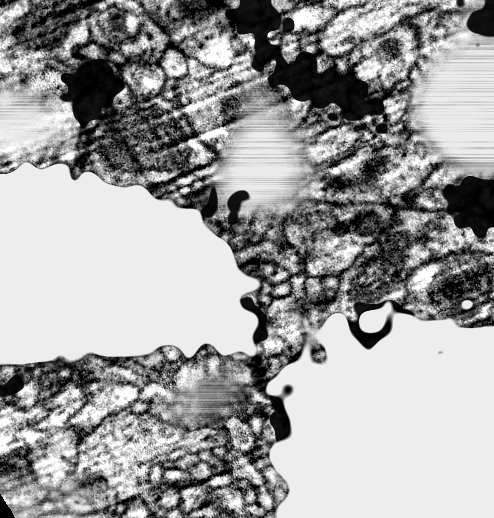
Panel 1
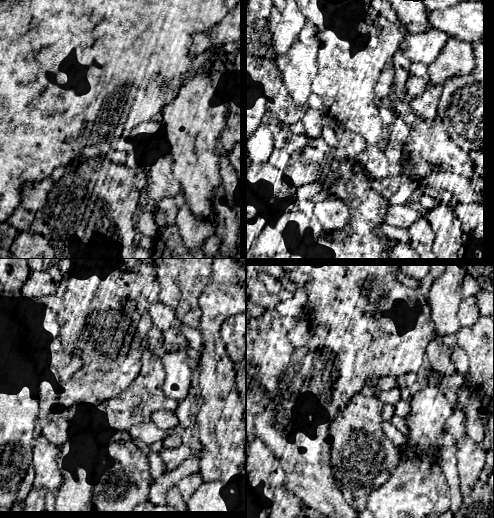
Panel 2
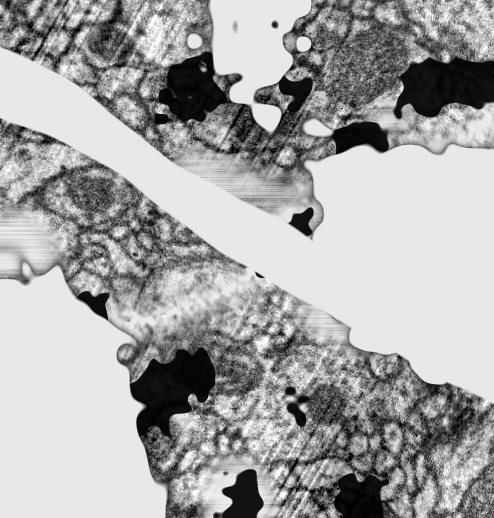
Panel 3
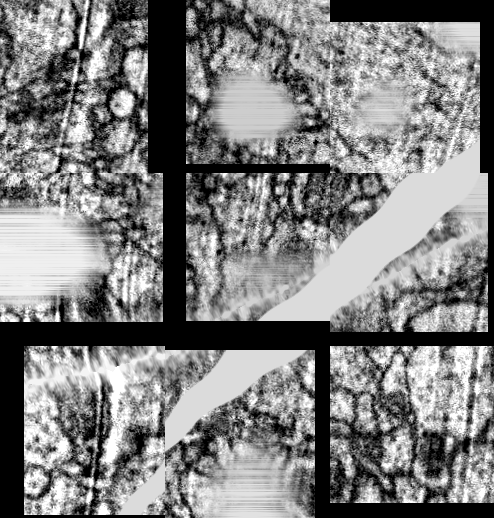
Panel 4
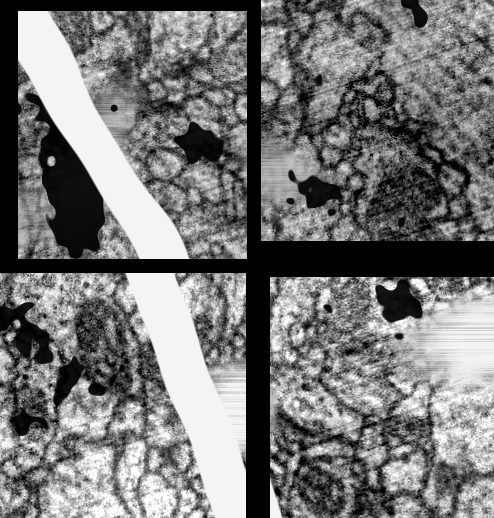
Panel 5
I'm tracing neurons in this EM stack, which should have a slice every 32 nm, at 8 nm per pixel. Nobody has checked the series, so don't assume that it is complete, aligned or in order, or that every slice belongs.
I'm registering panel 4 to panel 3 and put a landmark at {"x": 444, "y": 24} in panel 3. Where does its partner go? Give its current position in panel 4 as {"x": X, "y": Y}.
{"x": 333, "y": 147}

